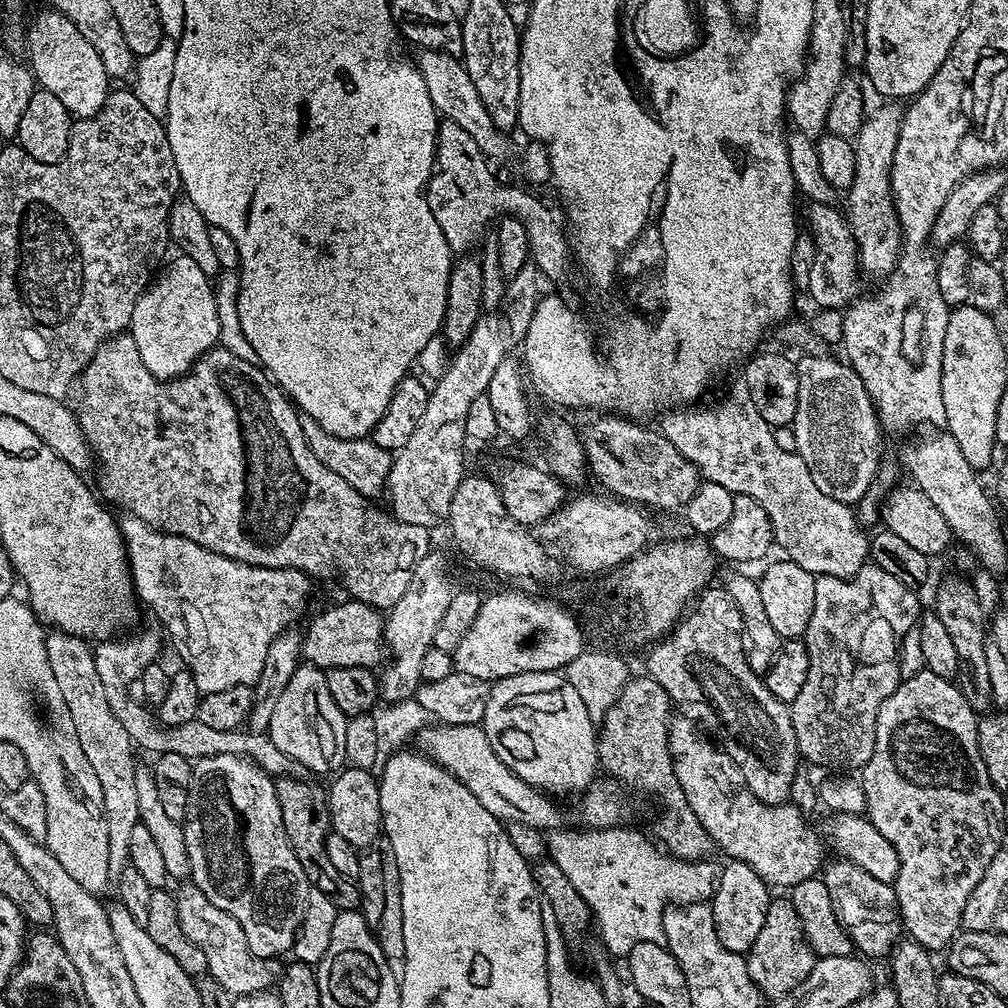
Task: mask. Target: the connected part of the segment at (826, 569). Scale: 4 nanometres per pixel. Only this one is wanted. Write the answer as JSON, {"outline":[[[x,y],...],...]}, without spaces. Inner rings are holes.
{"outline":[[[736,382],[728,397],[713,408],[696,407],[700,406],[676,406],[665,411],[659,417],[658,431],[694,462],[707,483],[726,486],[737,496],[754,498],[766,510],[772,539],[784,547],[787,559],[815,577],[833,575],[842,579],[851,579],[869,563],[870,540],[856,525],[857,513],[822,494],[798,453],[778,446],[772,427],[758,414],[758,406],[754,406],[743,382]]]}

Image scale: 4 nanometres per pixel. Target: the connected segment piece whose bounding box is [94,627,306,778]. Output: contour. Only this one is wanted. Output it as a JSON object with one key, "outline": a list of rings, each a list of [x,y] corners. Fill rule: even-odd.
{"outline":[[[159,627],[156,628],[144,628],[137,636],[125,635],[123,638],[101,640],[94,648],[98,678],[102,678],[102,686],[106,689],[106,702],[110,702],[110,710],[114,710],[114,718],[118,718],[118,722],[122,722],[122,726],[126,726],[126,734],[130,734],[133,745],[137,749],[145,748],[146,751],[152,752],[151,754],[161,752],[182,754],[187,760],[193,762],[218,754],[245,756],[247,760],[258,765],[263,772],[273,778],[303,777],[306,769],[297,760],[291,760],[286,754],[282,754],[282,750],[278,750],[278,746],[274,746],[274,742],[267,734],[251,730],[237,730],[235,732],[214,730],[211,726],[202,726],[199,722],[179,724],[176,728],[166,728],[158,726],[153,717],[153,721],[148,717],[147,711],[149,709],[133,693],[128,691],[128,687],[130,682],[140,678],[143,671],[151,663],[161,659],[160,636],[162,637],[162,632]]]}

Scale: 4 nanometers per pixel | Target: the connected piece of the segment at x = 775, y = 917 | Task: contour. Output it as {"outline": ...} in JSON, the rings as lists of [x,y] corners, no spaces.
{"outline":[[[769,899],[766,922],[762,922],[762,930],[758,938],[754,938],[754,946],[746,953],[746,959],[750,978],[768,998],[785,996],[798,986],[798,982],[802,982],[802,978],[806,978],[806,974],[810,974],[818,957],[802,934],[802,924],[798,922],[791,899]]]}

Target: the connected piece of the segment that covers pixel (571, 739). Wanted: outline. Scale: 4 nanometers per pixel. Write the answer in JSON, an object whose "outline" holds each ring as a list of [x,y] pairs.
{"outline":[[[523,672],[495,681],[488,689],[482,727],[498,759],[514,770],[518,778],[545,794],[580,794],[597,779],[600,763],[596,745],[597,725],[590,718],[578,690],[574,690],[560,672]]]}

